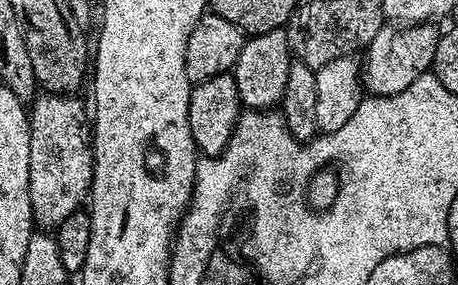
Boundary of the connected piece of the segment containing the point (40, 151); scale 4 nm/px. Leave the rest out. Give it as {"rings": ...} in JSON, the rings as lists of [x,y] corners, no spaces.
{"rings":[[[41,93],[32,100],[31,110],[29,111],[29,144],[31,145],[29,196],[31,197],[33,222],[45,229],[56,228],[57,224],[62,223],[67,217],[71,217],[71,213],[84,208],[89,192],[93,189],[91,123],[87,118],[86,104],[84,107],[77,98],[76,94],[50,95]]]}

